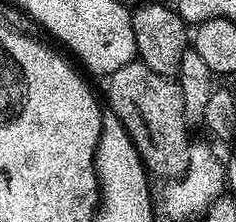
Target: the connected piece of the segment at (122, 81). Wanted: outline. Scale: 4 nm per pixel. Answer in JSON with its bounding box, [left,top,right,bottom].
[106,62,192,180]

